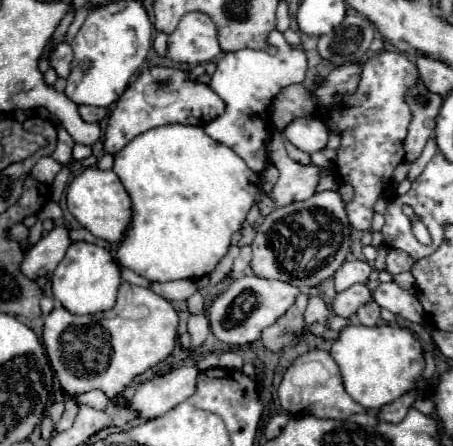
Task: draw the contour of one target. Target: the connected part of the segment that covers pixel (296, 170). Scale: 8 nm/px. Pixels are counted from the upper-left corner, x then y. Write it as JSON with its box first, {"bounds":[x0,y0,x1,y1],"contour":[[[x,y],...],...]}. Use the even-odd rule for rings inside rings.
{"bounds":[268,130,320,208],"contour":[[[274,130],[270,136],[268,152],[270,152],[272,164],[280,172],[278,182],[274,184],[272,192],[268,192],[274,206],[280,208],[280,206],[288,206],[292,202],[302,202],[304,198],[310,198],[320,180],[320,168],[314,164],[302,166],[290,160],[284,150],[284,136],[278,130]],[[276,138],[280,138],[280,142],[276,142]]]}

